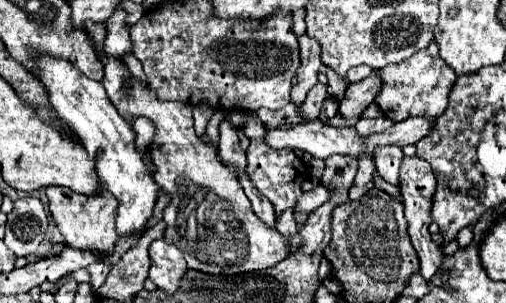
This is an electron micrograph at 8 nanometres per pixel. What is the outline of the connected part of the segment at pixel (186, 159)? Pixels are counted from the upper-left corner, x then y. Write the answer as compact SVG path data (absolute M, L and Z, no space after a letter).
M87 23L85 31L93 37L95 51L99 61L105 65L105 77L103 77L103 87L111 99L111 103L117 107L119 115L131 125L135 117L147 117L155 125L155 137L149 143L149 159L155 167L153 179L161 187L165 195L171 197L171 203L163 209L163 221L167 223L163 237L167 243L177 245L187 261L189 269L195 271L205 271L207 275L241 275L241 273L251 273L251 271L261 271L275 267L279 261L289 257L301 247L301 235L295 233L291 239L281 235L277 229L265 225L251 209L249 199L243 193L243 187L239 185L237 177L217 159L216 144L219 142L219 123L225 118L224 113L216 111L209 120L206 133L210 138L210 143L203 143L193 129L193 115L189 103L179 103L179 101L161 101L157 99L155 91L149 89L145 83L137 81L127 65L115 57L105 55L103 49L103 39L105 39L105 23Z

